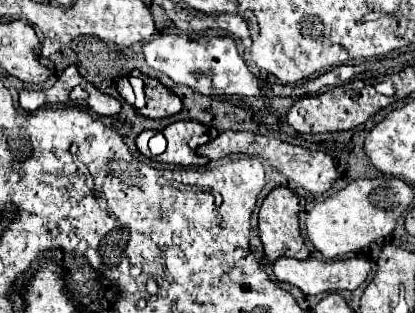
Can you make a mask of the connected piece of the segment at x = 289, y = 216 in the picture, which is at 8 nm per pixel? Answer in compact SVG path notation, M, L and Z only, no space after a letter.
M278 186L264 198L260 212L258 212L258 234L260 234L264 254L268 256L268 260L274 262L276 258L282 258L282 256L304 260L310 256L310 252L304 246L304 240L300 236L300 230L298 230L298 212L300 212L298 198L290 188Z

